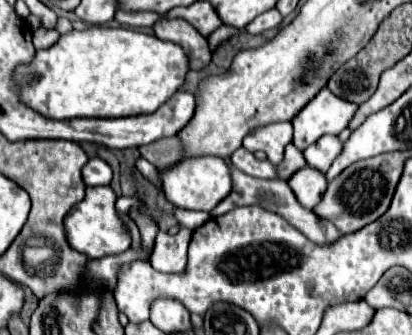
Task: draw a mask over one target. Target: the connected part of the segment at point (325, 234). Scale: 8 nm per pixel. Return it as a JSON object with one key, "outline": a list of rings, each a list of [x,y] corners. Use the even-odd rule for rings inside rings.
{"outline":[[[225,159],[225,161],[229,163],[229,167],[231,167],[231,171],[233,171],[233,191],[227,195],[227,199],[223,199],[223,201],[211,211],[211,217],[219,217],[219,215],[223,215],[223,213],[227,213],[227,211],[231,211],[231,209],[235,209],[235,207],[259,205],[259,207],[265,207],[265,209],[275,211],[275,213],[279,213],[281,217],[285,217],[293,227],[297,227],[305,237],[309,237],[309,239],[311,239],[313,243],[317,243],[317,245],[331,245],[331,243],[339,241],[339,239],[343,237],[343,233],[341,233],[331,221],[321,219],[319,215],[313,213],[313,209],[303,207],[303,205],[297,201],[297,197],[295,197],[295,193],[291,191],[291,187],[287,185],[287,181],[255,179],[255,177],[249,177],[249,175],[241,173],[239,169],[235,169],[229,159]]]}

